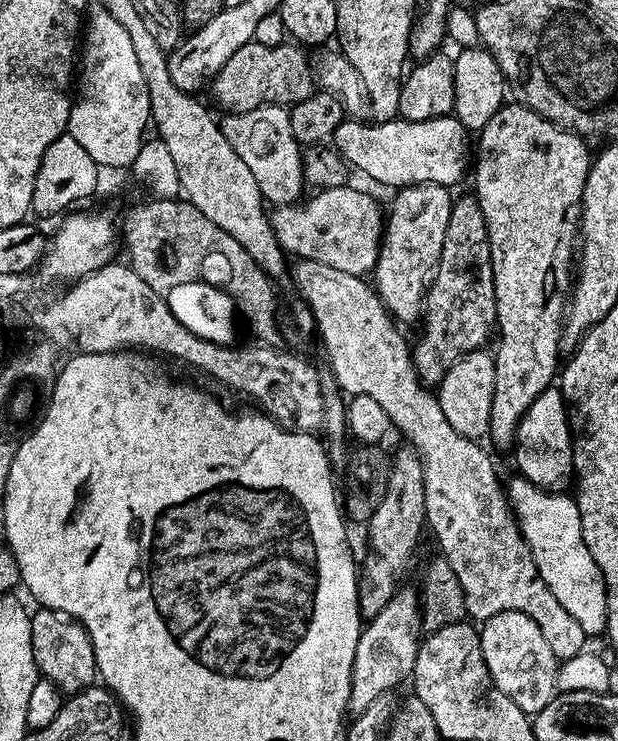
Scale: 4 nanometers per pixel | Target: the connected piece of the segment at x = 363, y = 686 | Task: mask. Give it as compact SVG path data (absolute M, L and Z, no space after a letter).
M397 590L379 614L363 625L352 667L349 713L366 711L379 696L389 695L393 691L391 688L398 687L403 680L405 683L411 677L421 639L421 597L415 591Z

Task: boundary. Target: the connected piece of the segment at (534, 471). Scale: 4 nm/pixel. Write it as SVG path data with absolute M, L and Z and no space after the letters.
M553 386L544 391L526 410L522 422L516 431L516 464L520 467L519 475L537 484L546 492L563 493L564 488L573 483L572 467L572 425L568 418L568 406L560 394L559 387Z

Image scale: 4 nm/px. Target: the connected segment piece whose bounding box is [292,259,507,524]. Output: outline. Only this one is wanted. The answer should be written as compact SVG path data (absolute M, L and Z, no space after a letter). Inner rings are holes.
M299 259L292 268L292 279L299 284L300 290L302 292L303 298L306 300L307 309L312 313L313 323L315 331L319 332L320 338L322 340L322 346L324 352L328 358L328 362L331 366L330 372L336 379L336 384L339 385L341 391L348 396L356 395L366 395L373 398L382 409L386 411L390 418L391 425L397 430L397 428L410 440L409 443L411 447L415 448L416 452L419 453L423 458L424 468L424 489L426 490L426 504L432 504L432 508L436 508L436 504L444 504L444 524L448 524L448 492L472 492L472 500L496 500L496 504L500 504L500 496L507 492L503 483L499 482L494 464L489 456L489 454L481 447L482 444L479 441L474 441L472 439L466 438L464 435L458 433L454 430L450 422L447 422L446 416L442 412L441 404L439 402L439 397L429 388L423 384L420 376L417 374L416 367L413 364L411 345L408 344L405 338L402 336L402 331L393 320L393 317L389 315L387 309L381 303L379 296L377 295L375 289L368 283L364 282L365 279L361 276L356 276L352 274L347 274L344 270L337 270L332 266L326 266L326 264L318 263L317 261L312 261L310 259Z

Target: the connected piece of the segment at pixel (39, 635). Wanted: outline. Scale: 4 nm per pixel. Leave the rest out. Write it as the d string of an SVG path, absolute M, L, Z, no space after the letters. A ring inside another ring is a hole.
M39 607L31 622L31 649L37 671L47 680L54 682L63 695L76 695L91 687L98 678L93 643L88 631L65 611Z

